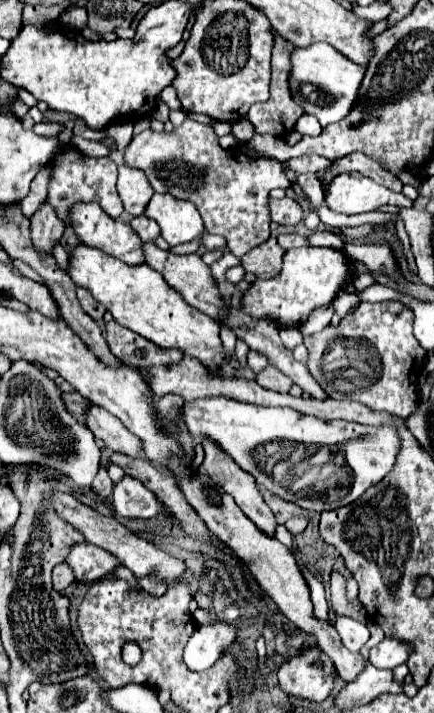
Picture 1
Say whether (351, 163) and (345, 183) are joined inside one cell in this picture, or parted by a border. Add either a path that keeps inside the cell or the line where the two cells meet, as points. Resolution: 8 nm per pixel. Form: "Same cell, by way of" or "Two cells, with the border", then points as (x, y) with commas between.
Two cells, with the border (325, 191), (327, 191), (329, 183), (336, 176), (357, 172), (371, 178), (382, 186), (387, 186), (390, 190), (401, 192)

